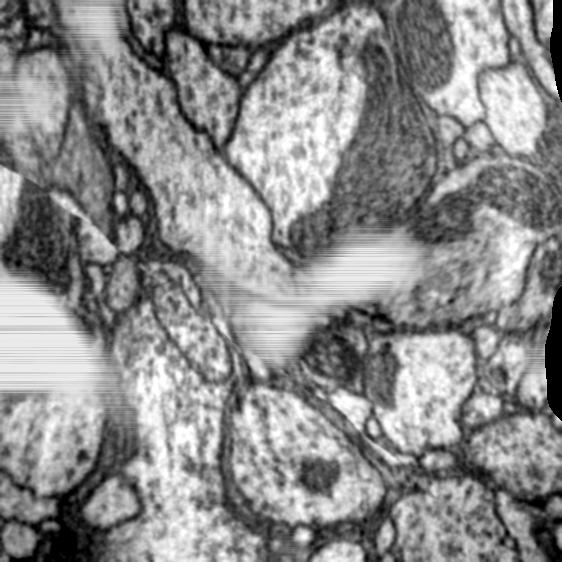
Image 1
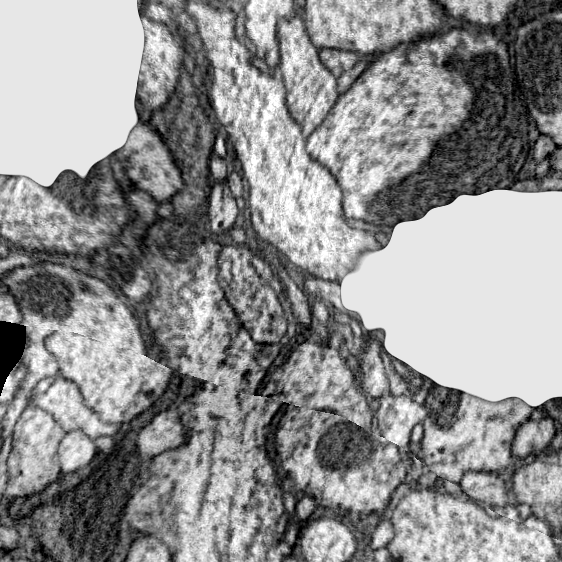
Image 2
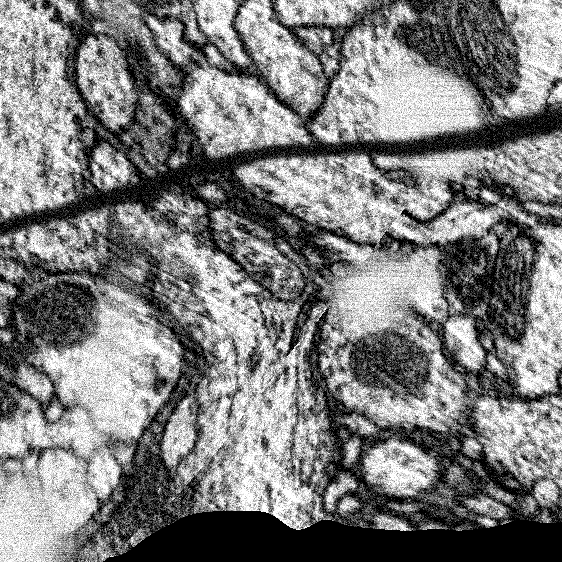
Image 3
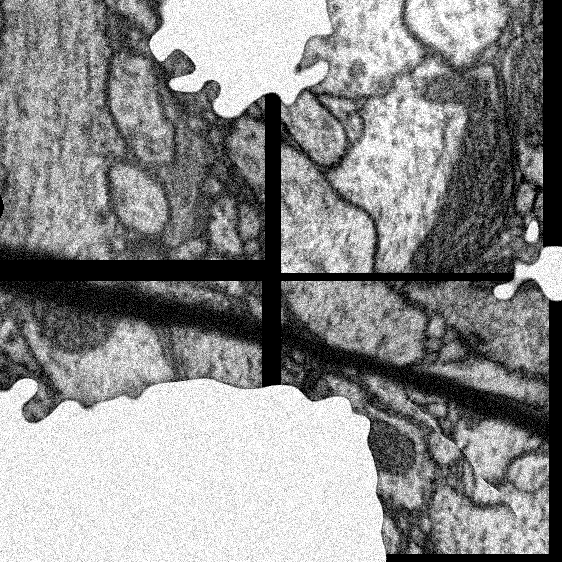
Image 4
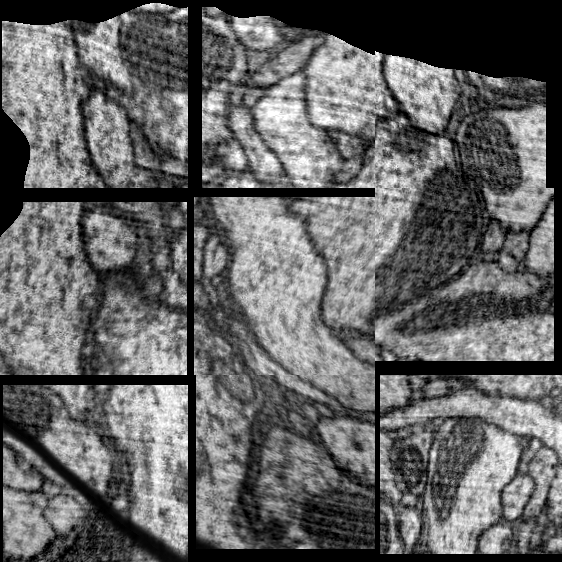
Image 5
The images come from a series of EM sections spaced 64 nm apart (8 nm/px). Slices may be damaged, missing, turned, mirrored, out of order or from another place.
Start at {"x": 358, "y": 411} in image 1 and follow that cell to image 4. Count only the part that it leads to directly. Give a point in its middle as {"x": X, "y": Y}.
{"x": 444, "y": 446}

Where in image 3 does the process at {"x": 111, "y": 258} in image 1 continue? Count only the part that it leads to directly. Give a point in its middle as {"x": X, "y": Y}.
{"x": 115, "y": 176}

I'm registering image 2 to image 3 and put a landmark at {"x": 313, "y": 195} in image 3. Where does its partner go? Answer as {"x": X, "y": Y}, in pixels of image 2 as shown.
{"x": 294, "y": 229}

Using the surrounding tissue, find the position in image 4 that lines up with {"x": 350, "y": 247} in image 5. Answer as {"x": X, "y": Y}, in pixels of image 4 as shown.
{"x": 383, "y": 196}

